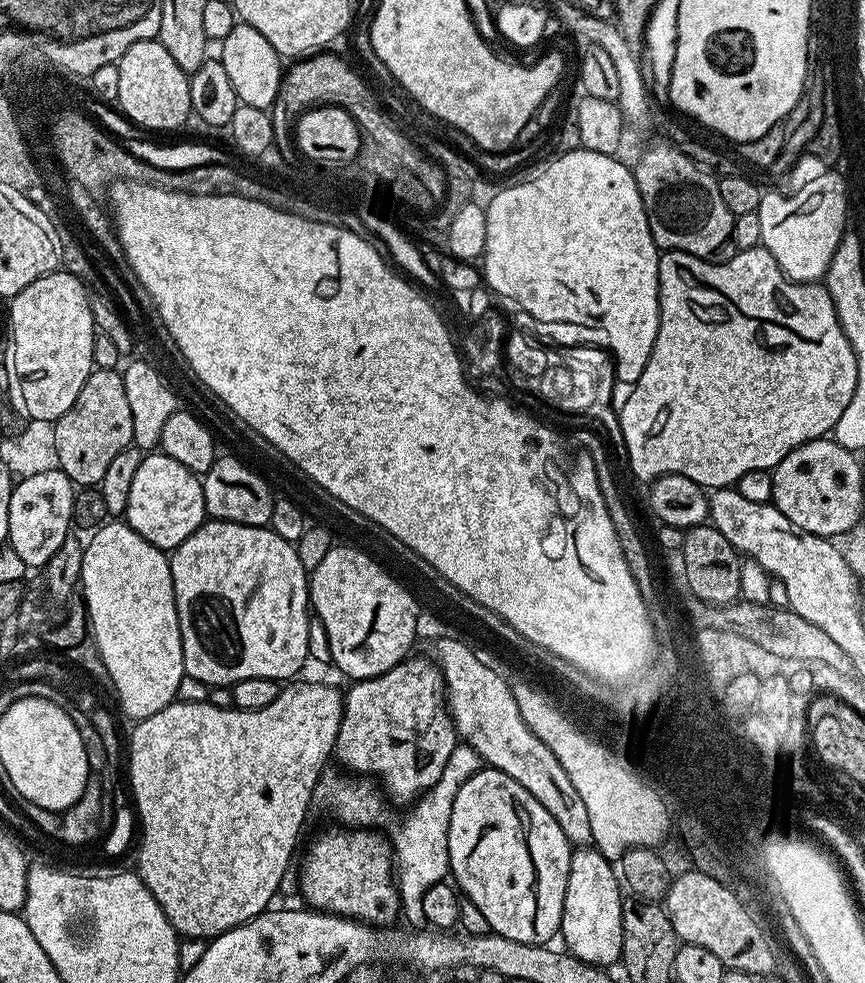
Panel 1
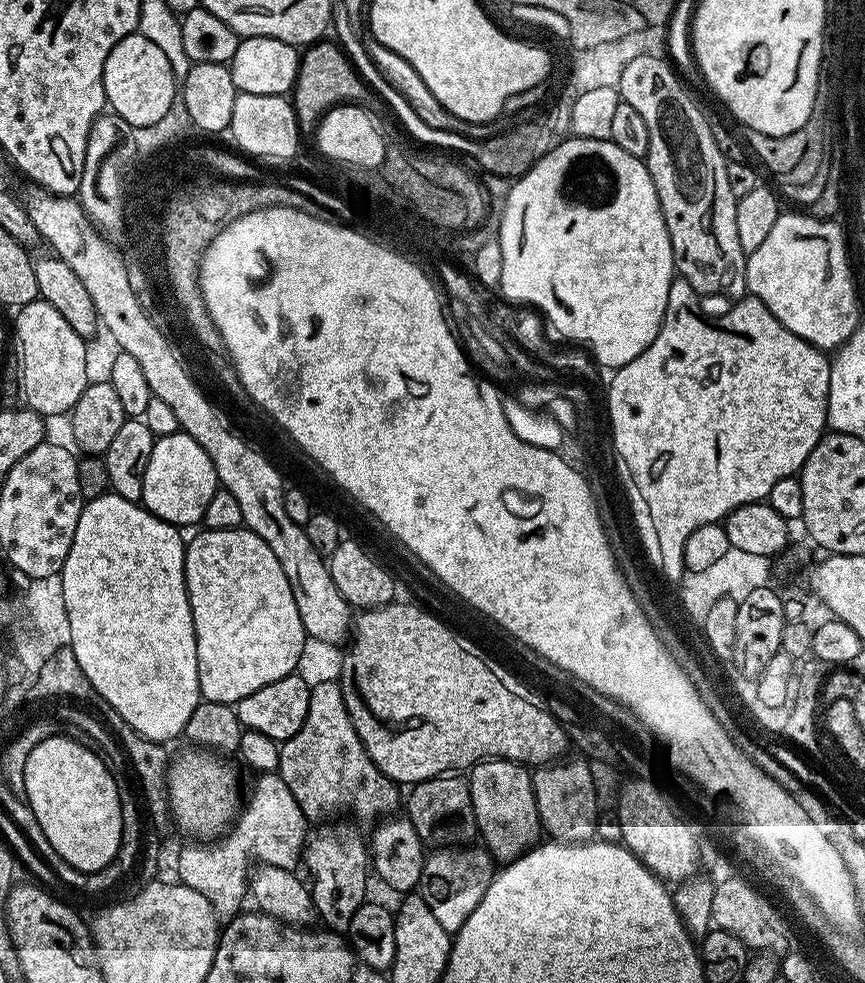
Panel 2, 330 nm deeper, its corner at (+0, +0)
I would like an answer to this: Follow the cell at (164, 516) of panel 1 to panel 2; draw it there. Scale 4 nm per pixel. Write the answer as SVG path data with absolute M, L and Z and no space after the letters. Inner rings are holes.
M179 431L161 436L150 454L150 462L144 475L143 505L158 518L177 526L199 525L206 514L206 505L214 498L218 481L216 471L202 446L190 438L190 434Z

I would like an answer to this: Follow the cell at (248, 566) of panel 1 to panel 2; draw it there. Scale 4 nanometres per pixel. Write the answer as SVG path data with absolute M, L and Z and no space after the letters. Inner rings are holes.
M243 526L234 530L200 530L193 540L187 541L184 577L194 622L198 682L203 699L234 706L246 698L246 694L254 694L254 690L262 690L262 686L270 686L270 682L295 673L306 633L302 618L298 618L298 606L294 606L294 594L290 594L290 582L286 582L282 562L274 558L274 550L270 550L258 534Z

